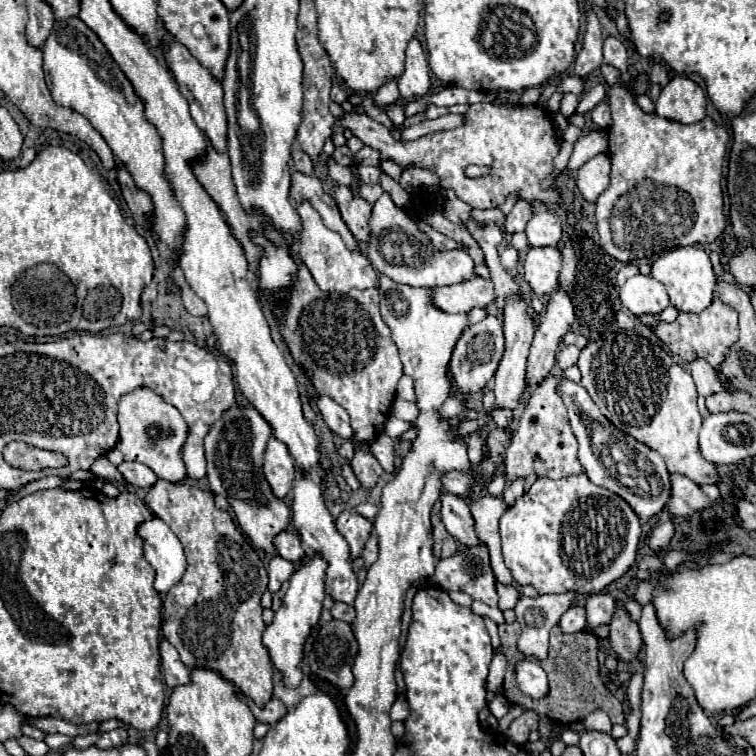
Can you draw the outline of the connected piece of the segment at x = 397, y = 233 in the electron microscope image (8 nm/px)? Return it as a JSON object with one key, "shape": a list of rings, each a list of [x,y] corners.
{"shape":[[[383,193],[373,205],[369,229],[371,229],[371,239],[367,247],[367,257],[379,273],[391,277],[395,283],[411,287],[437,287],[437,285],[455,285],[477,277],[475,263],[467,251],[435,249],[429,237],[417,227],[415,219],[409,217],[405,209],[399,209],[387,193]]]}

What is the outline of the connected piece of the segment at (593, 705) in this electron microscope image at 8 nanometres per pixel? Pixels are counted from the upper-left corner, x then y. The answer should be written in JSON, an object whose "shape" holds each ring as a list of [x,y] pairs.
{"shape":[[[517,621],[515,623],[499,625],[499,637],[501,637],[503,653],[505,653],[505,657],[509,657],[509,665],[507,665],[507,673],[505,673],[505,683],[503,683],[503,693],[505,693],[509,703],[521,705],[523,709],[531,709],[531,711],[551,719],[557,725],[559,723],[561,725],[569,725],[569,723],[581,721],[583,717],[587,717],[595,709],[603,709],[609,715],[611,723],[621,723],[621,725],[625,723],[623,705],[605,689],[605,685],[603,685],[601,677],[599,677],[599,661],[597,661],[599,641],[597,641],[597,637],[593,633],[579,631],[579,633],[565,635],[557,627],[551,629],[549,657],[541,663],[545,673],[549,675],[549,695],[545,695],[543,699],[527,697],[525,693],[519,691],[519,687],[515,683],[515,663],[521,657],[521,653],[517,649],[517,639],[519,639],[519,625],[517,625]]]}

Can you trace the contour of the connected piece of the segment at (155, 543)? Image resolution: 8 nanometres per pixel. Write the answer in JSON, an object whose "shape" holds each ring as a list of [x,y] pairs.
{"shape":[[[159,517],[139,525],[139,537],[145,541],[145,559],[155,569],[155,591],[167,593],[185,573],[187,561],[177,535]]]}

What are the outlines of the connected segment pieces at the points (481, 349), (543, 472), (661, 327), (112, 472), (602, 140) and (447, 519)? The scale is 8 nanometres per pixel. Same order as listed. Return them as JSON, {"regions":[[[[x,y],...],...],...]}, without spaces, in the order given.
{"regions":[[[[487,315],[483,321],[469,325],[459,337],[449,361],[449,375],[453,379],[455,389],[459,389],[465,395],[481,391],[487,385],[487,381],[495,375],[495,369],[501,361],[501,353],[503,353],[503,323],[499,317]]],[[[545,377],[539,385],[529,389],[523,415],[513,429],[513,437],[505,451],[507,481],[515,481],[517,477],[527,477],[531,473],[537,473],[539,477],[551,477],[551,479],[583,473],[581,463],[577,459],[577,439],[573,437],[569,419],[565,417],[565,405],[561,397],[557,397],[555,387],[557,387],[557,379]]],[[[715,299],[705,311],[701,313],[679,313],[679,317],[673,323],[659,321],[653,329],[653,333],[665,343],[665,347],[675,355],[675,351],[687,351],[685,361],[705,359],[711,367],[719,367],[725,361],[727,351],[735,341],[739,339],[739,327],[737,327],[737,311],[729,305]]],[[[103,455],[101,459],[97,459],[97,461],[91,465],[91,473],[93,473],[95,477],[101,477],[101,479],[115,479],[115,481],[121,481],[121,475],[119,475],[117,467],[111,465],[105,455]]],[[[595,129],[583,137],[579,137],[579,141],[575,143],[575,151],[569,159],[569,169],[579,169],[585,161],[589,161],[591,157],[605,153],[607,151],[607,137],[603,135],[603,129]]],[[[443,491],[439,501],[441,501],[441,519],[451,535],[467,547],[481,543],[479,537],[473,533],[473,517],[469,517],[469,505],[465,503],[465,499]]]]}

